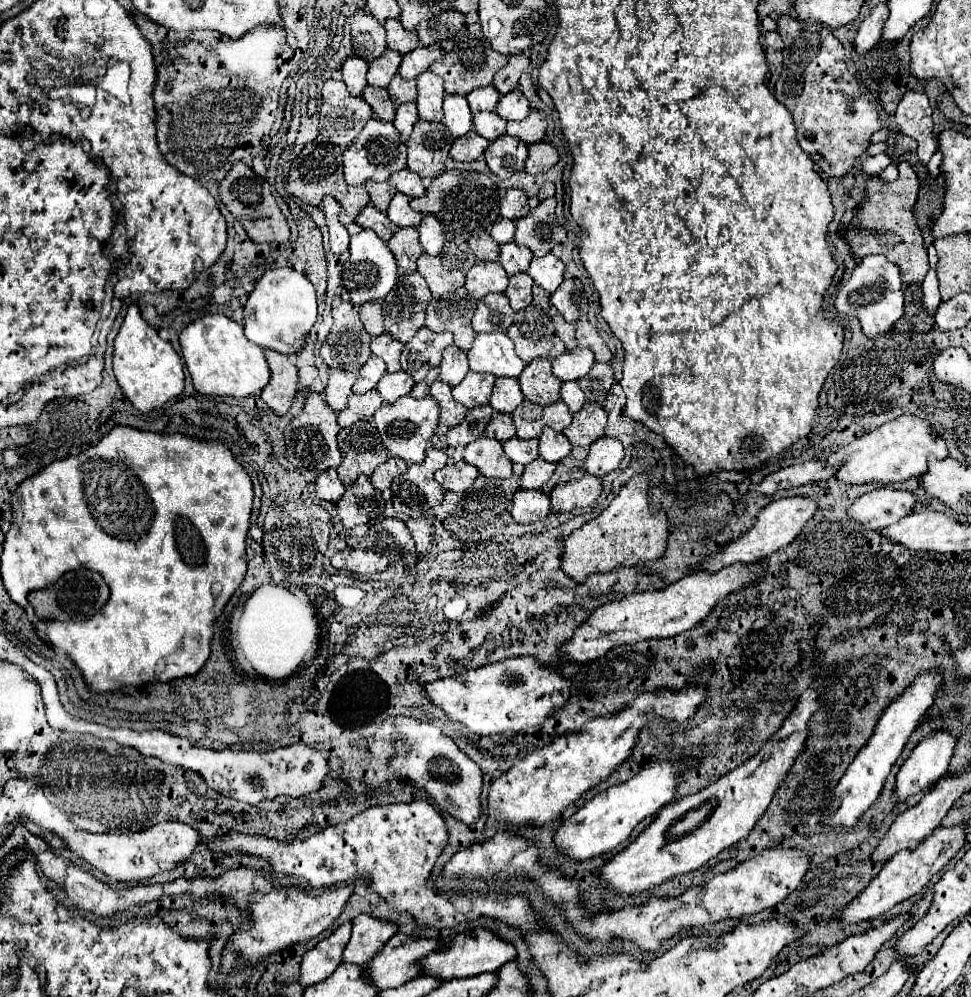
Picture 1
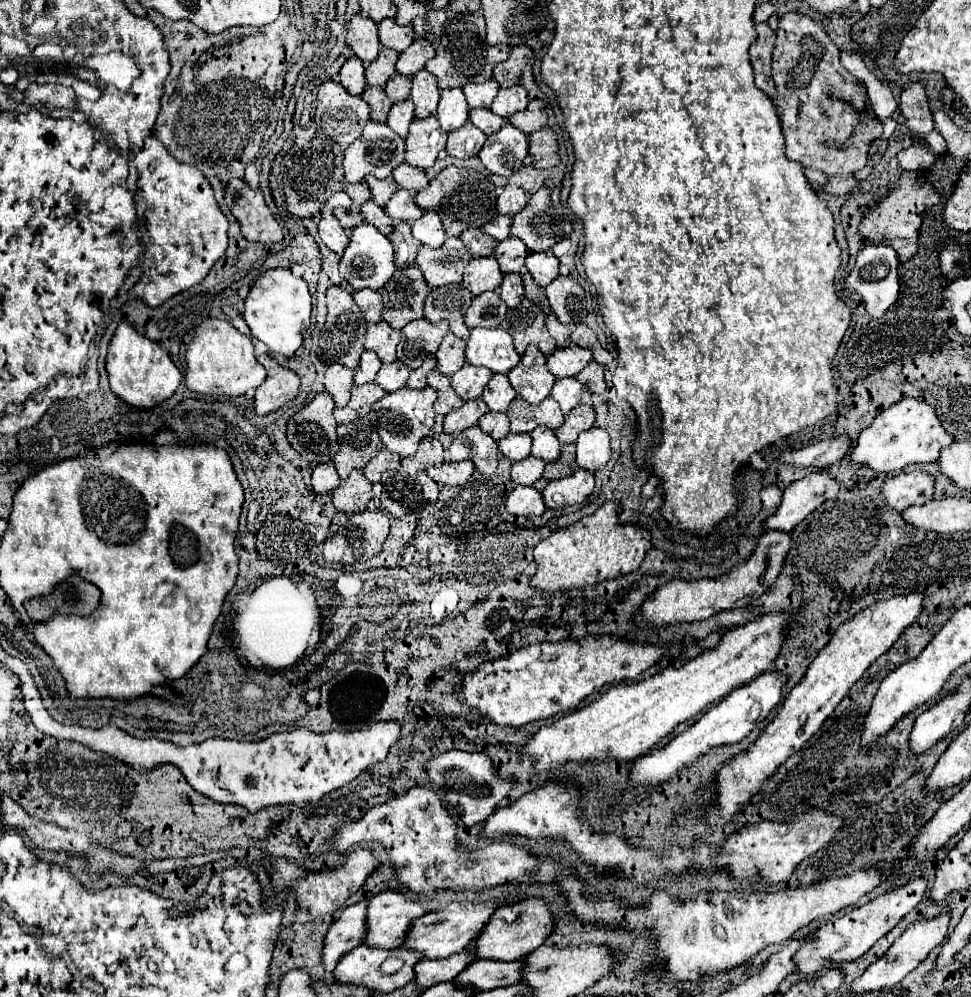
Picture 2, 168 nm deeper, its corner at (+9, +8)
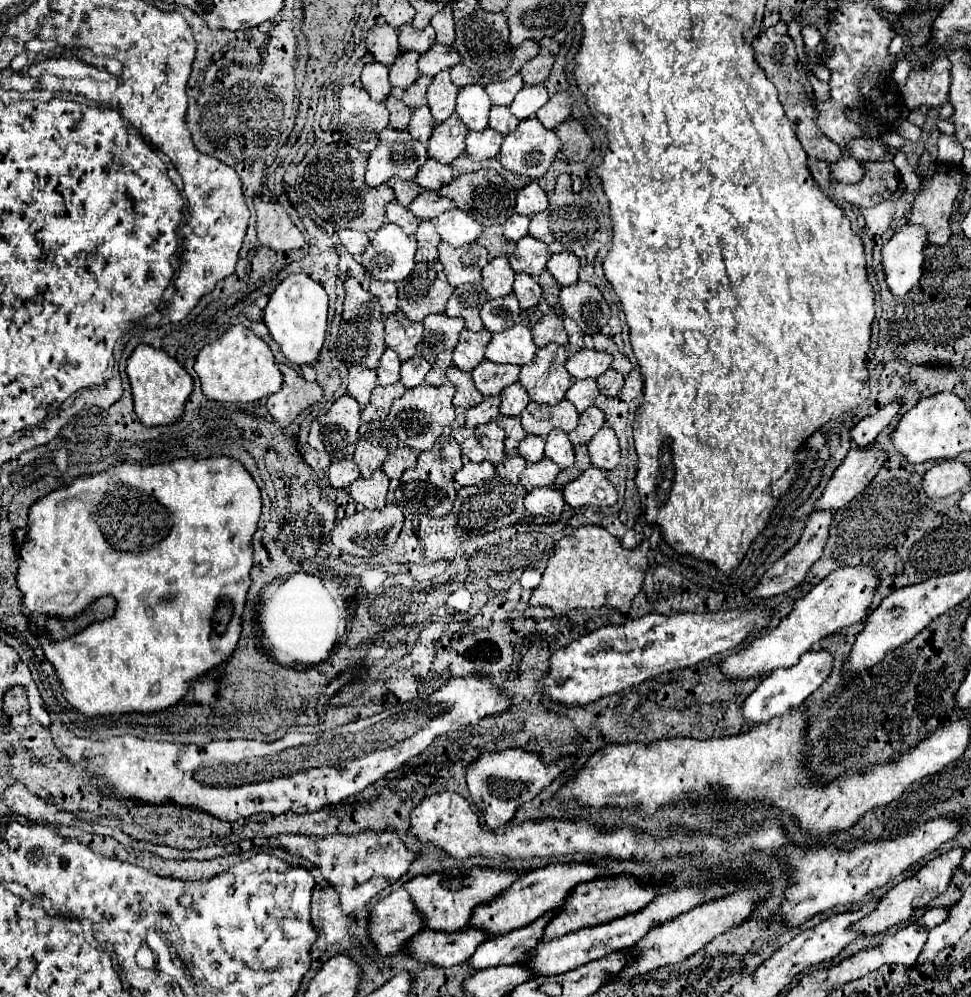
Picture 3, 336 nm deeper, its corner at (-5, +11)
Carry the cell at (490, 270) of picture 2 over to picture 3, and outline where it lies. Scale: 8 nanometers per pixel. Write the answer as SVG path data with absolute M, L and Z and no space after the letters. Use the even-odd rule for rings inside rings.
M506 256L492 258L482 268L482 286L490 298L502 298L510 294L512 282L514 282L514 270L510 268Z

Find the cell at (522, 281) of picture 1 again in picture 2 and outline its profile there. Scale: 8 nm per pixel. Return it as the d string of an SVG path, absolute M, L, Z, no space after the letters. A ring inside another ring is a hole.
M516 273L504 275L502 285L498 287L498 293L506 307L516 307L524 299L524 287L522 287L522 277Z

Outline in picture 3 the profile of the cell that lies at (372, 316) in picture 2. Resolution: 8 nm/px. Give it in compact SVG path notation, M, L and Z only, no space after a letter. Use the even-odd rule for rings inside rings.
M372 280L370 292L380 300L380 306L382 306L382 314L384 314L384 316L392 314L392 312L398 308L398 306L396 306L396 284Z

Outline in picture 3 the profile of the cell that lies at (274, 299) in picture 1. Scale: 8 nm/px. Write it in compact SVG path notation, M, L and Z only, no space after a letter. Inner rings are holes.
M288 274L276 290L270 294L270 300L264 308L264 322L270 330L270 336L278 342L282 354L292 364L312 364L318 358L318 352L324 344L326 334L326 314L328 314L328 294L322 284L314 282L308 274Z

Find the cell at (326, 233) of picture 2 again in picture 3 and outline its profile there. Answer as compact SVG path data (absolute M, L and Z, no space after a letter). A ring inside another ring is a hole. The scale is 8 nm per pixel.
M340 230L340 242L350 254L362 254L368 246L368 234L360 234L354 230Z

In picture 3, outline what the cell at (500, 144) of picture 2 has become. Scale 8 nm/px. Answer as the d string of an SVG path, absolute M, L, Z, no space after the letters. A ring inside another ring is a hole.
M526 118L518 128L504 136L500 148L500 164L518 176L538 178L554 162L562 142L552 130L546 130L538 118Z

